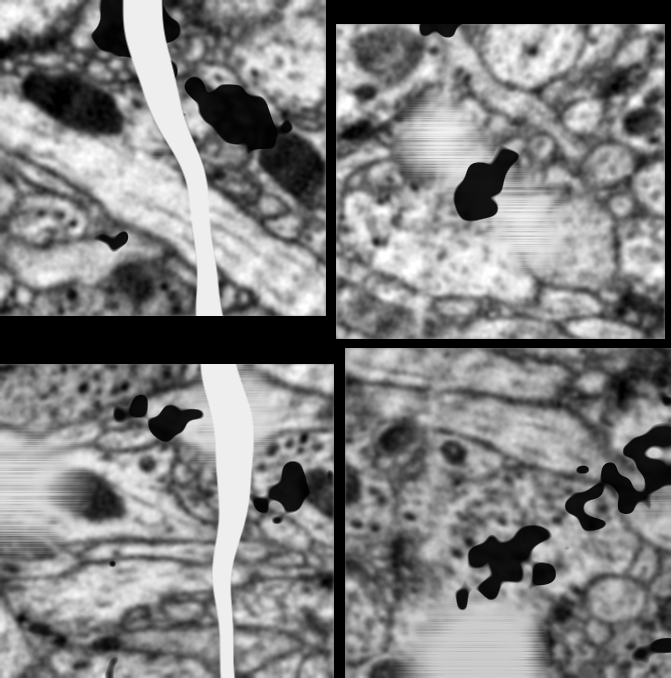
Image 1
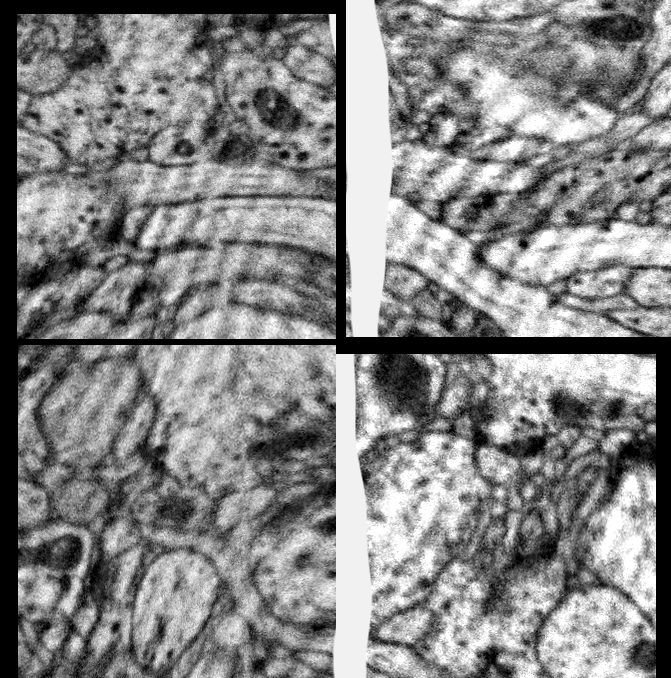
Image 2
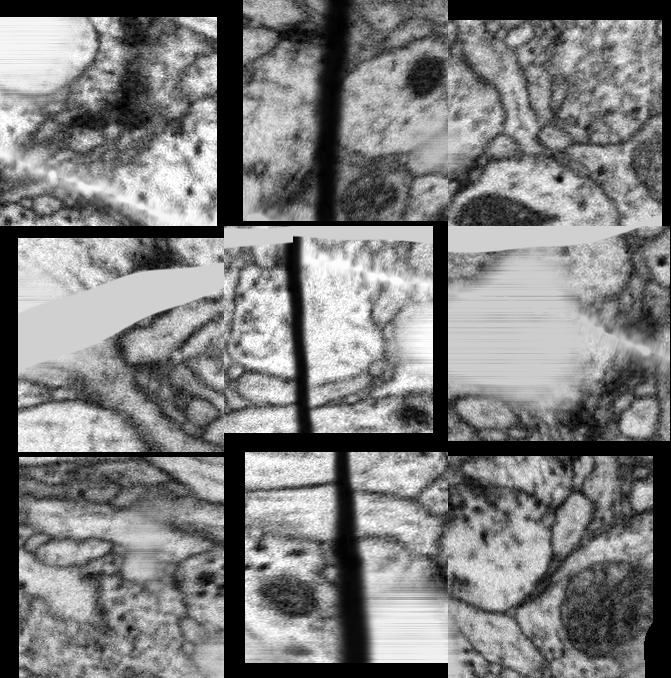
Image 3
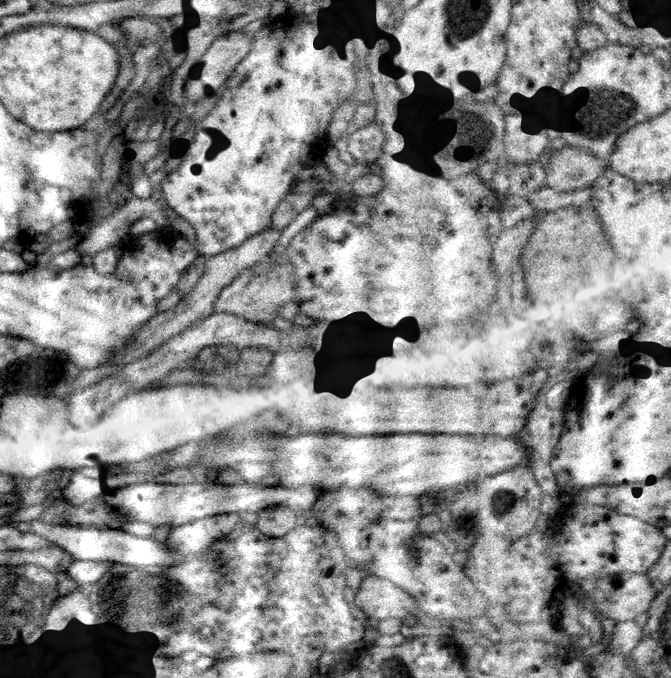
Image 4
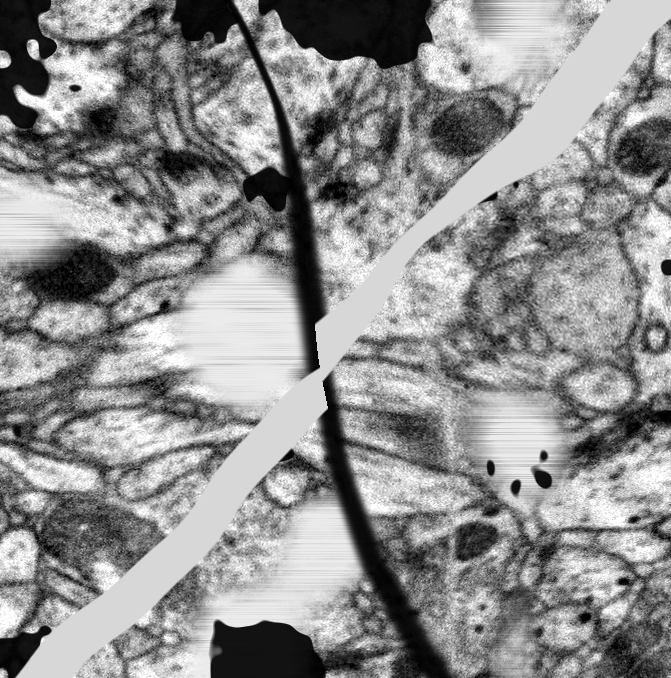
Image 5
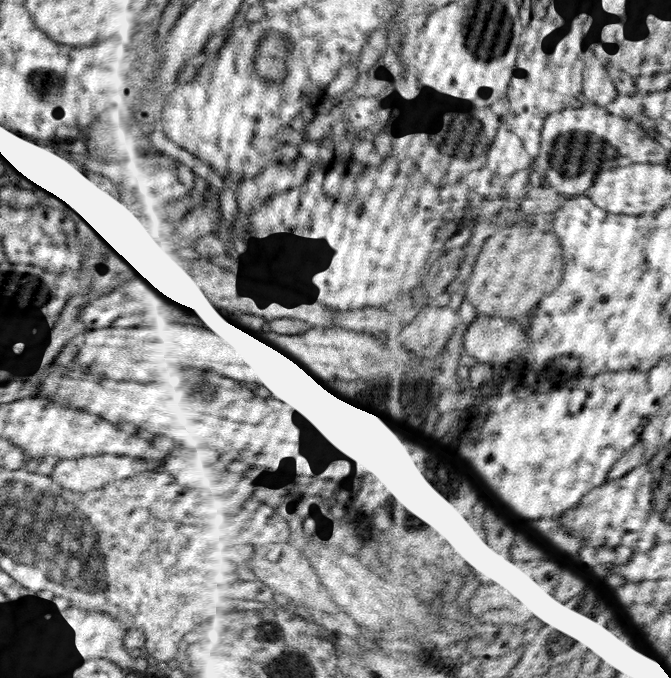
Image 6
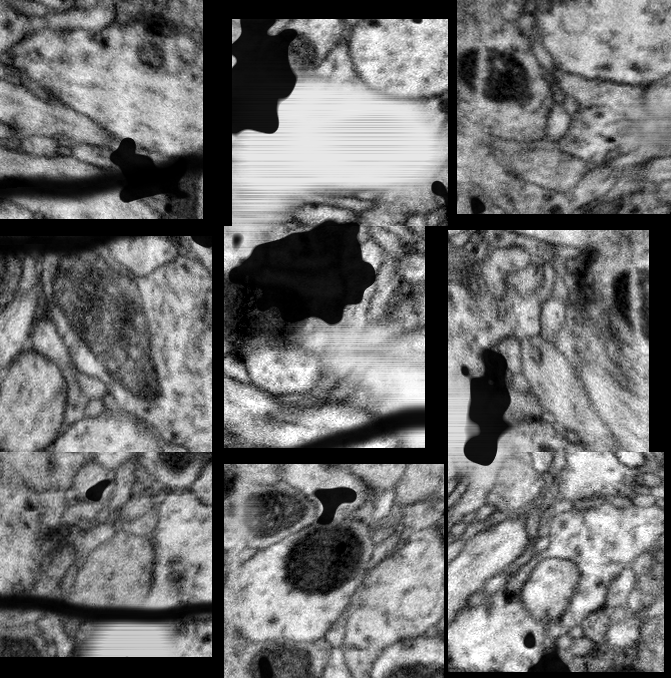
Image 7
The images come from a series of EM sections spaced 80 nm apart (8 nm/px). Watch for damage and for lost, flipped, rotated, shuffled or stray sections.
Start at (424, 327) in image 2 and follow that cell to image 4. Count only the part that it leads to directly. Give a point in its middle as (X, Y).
(259, 291)

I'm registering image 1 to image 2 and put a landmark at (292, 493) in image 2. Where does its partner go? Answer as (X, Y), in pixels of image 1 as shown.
(404, 123)

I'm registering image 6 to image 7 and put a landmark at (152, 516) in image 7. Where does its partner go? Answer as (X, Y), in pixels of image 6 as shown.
(547, 217)

